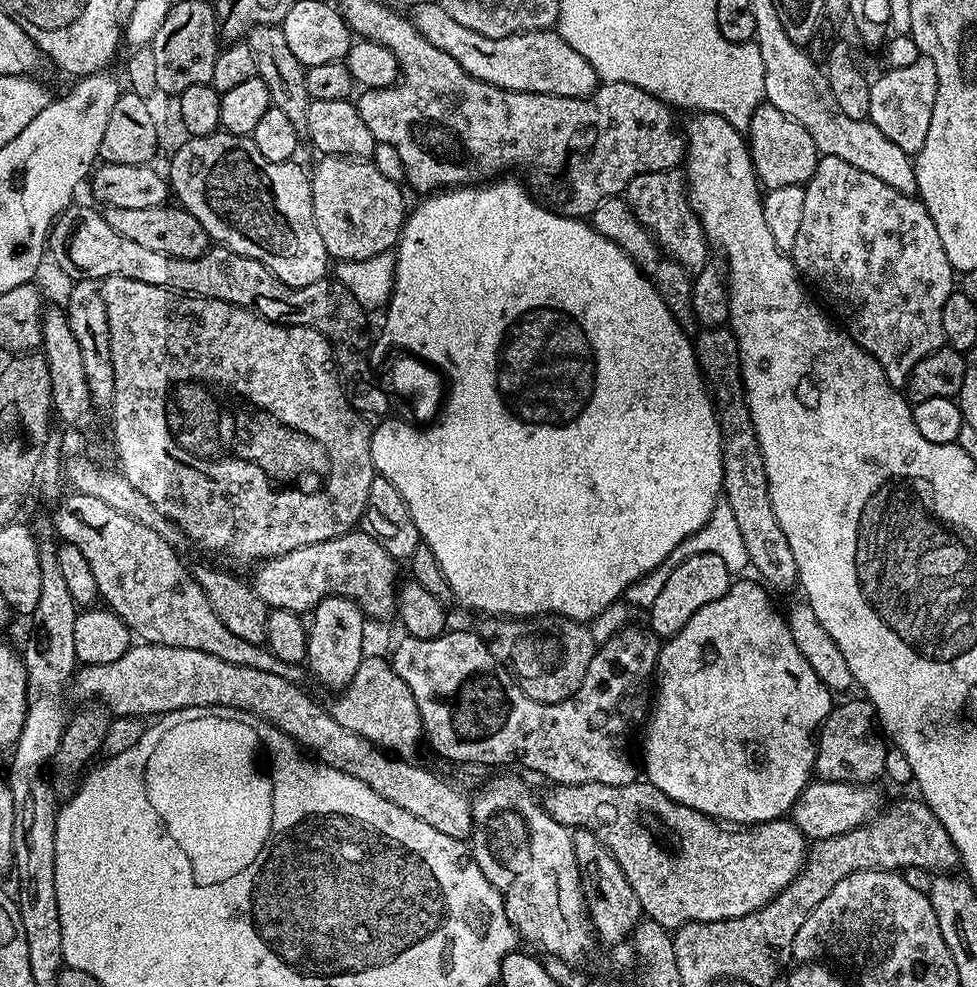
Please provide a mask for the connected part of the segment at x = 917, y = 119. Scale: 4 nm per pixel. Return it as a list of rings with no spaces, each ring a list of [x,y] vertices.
[[[928,56],[918,57],[910,66],[901,68],[889,67],[885,76],[871,81],[870,114],[868,119],[890,142],[902,146],[909,154],[922,150],[922,142],[926,142],[926,130],[930,130],[930,114],[934,114],[934,94],[938,94],[938,74],[934,70],[934,62]]]

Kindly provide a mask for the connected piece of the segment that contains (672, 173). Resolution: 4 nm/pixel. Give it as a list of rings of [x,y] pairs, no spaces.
[[[668,168],[664,172],[638,174],[638,178],[634,178],[627,186],[626,199],[638,222],[646,226],[667,259],[678,261],[687,272],[693,274],[709,267],[708,236],[688,200],[688,181],[683,171]]]

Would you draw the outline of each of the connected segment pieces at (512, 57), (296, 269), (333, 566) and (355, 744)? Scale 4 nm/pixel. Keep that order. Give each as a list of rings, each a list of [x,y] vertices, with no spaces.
[[[438,2],[424,4],[420,17],[414,23],[420,33],[438,50],[450,54],[474,78],[515,92],[537,92],[578,98],[588,96],[598,87],[598,77],[594,66],[574,50],[574,46],[561,38],[559,32],[523,32],[510,34],[506,38],[486,38],[474,30],[466,30],[459,22],[454,22]]]
[[[223,130],[211,132],[209,136],[193,136],[185,139],[185,144],[172,156],[168,164],[166,179],[171,191],[184,208],[206,230],[209,241],[234,250],[246,258],[262,262],[286,286],[301,288],[325,279],[330,272],[330,257],[322,234],[314,222],[312,205],[312,178],[295,159],[286,162],[270,162],[262,158],[258,146],[246,136],[235,136]]]
[[[353,530],[326,542],[314,542],[310,546],[290,550],[286,554],[275,556],[273,560],[257,563],[255,568],[256,573],[250,576],[250,583],[258,598],[262,598],[262,602],[266,602],[269,609],[281,608],[308,614],[328,596],[349,596],[368,618],[388,618],[388,615],[391,617],[396,610],[397,561],[393,560],[390,554],[386,554],[382,546],[378,546],[376,539],[367,530]]]
[[[137,643],[128,649],[122,658],[105,664],[86,664],[77,671],[74,677],[74,692],[80,696],[93,696],[93,701],[107,708],[113,717],[138,716],[141,718],[156,718],[165,712],[177,712],[183,708],[237,708],[243,712],[253,712],[270,721],[278,730],[295,740],[301,749],[314,754],[315,759],[331,768],[342,770],[362,782],[366,782],[376,792],[382,794],[396,806],[402,806],[407,813],[434,826],[442,834],[455,840],[469,841],[474,826],[471,801],[460,791],[450,786],[446,781],[436,776],[432,771],[409,762],[395,754],[389,754],[385,749],[371,744],[366,738],[346,730],[332,717],[327,707],[323,708],[316,700],[311,700],[296,680],[287,680],[278,674],[266,674],[266,670],[250,670],[250,666],[234,666],[230,662],[222,662],[222,658],[214,658],[214,654],[202,654],[202,650],[186,650],[161,644]]]

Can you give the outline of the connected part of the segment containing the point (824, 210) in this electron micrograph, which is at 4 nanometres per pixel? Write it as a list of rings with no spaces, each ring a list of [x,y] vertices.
[[[833,156],[820,157],[814,174],[804,185],[804,193],[806,203],[802,210],[802,223],[798,229],[798,238],[794,238],[794,246],[790,253],[797,272],[813,289],[816,287],[820,291],[819,299],[829,309],[832,307],[836,311],[835,319],[837,321],[844,320],[843,327],[848,335],[855,344],[862,346],[862,350],[866,350],[875,358],[878,366],[882,366],[889,382],[894,387],[903,389],[907,385],[914,366],[918,366],[918,362],[922,362],[922,358],[926,358],[926,354],[945,347],[942,334],[942,306],[946,306],[946,298],[950,298],[950,294],[954,291],[954,284],[952,284],[954,273],[946,258],[946,250],[942,250],[942,238],[938,238],[938,230],[934,230],[934,222],[926,210],[924,201],[916,196],[902,194],[898,190],[894,190],[894,186],[882,182],[882,178],[874,178],[874,174],[866,174],[866,170],[858,170],[858,166],[850,166],[850,162],[842,162],[842,158]]]

